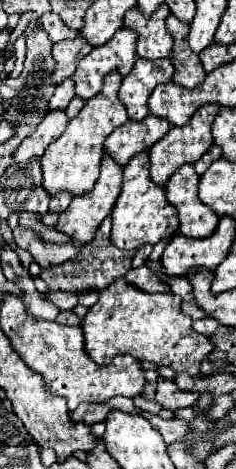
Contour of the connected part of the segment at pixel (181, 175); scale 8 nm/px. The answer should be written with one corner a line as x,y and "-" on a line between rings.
185,163
165,185
167,201
177,207
179,211
179,233
195,239
209,237
217,223
219,215
207,207
199,195
197,195
199,175
195,173
195,167
191,163

